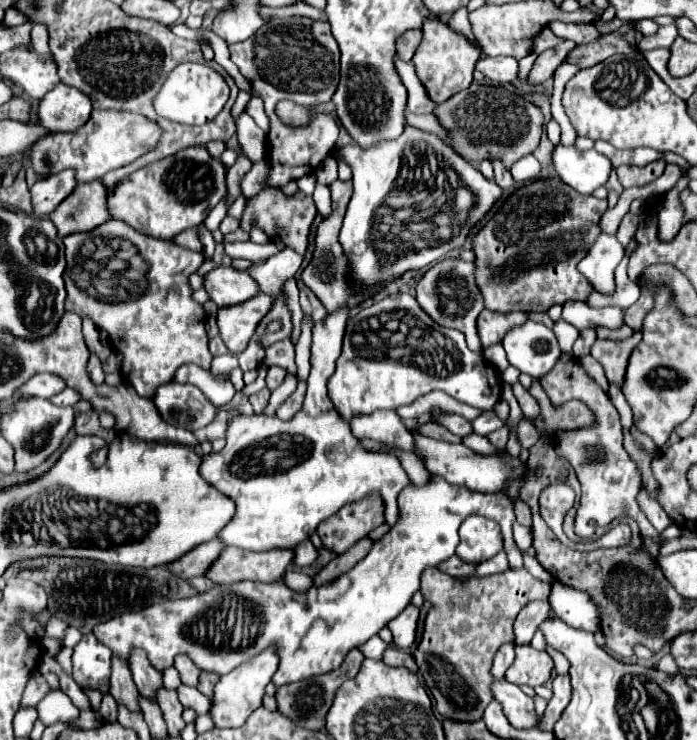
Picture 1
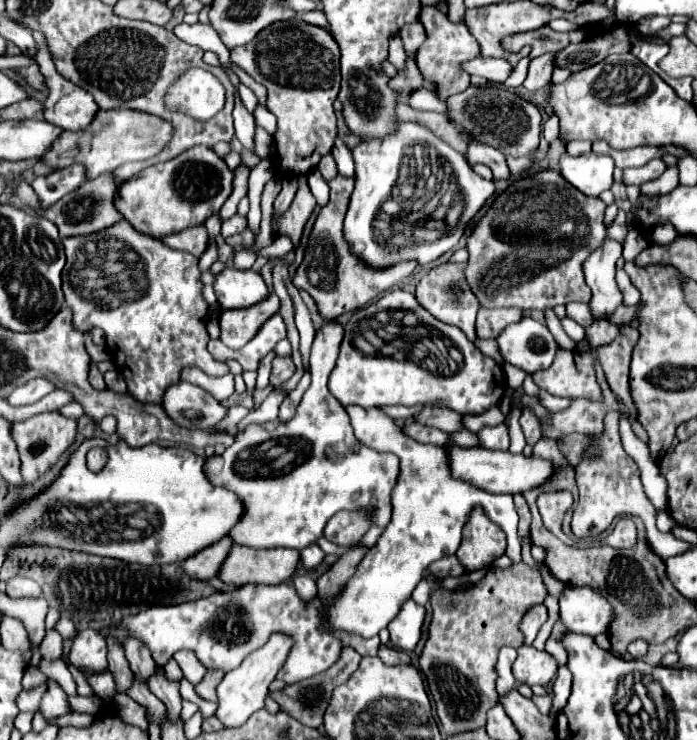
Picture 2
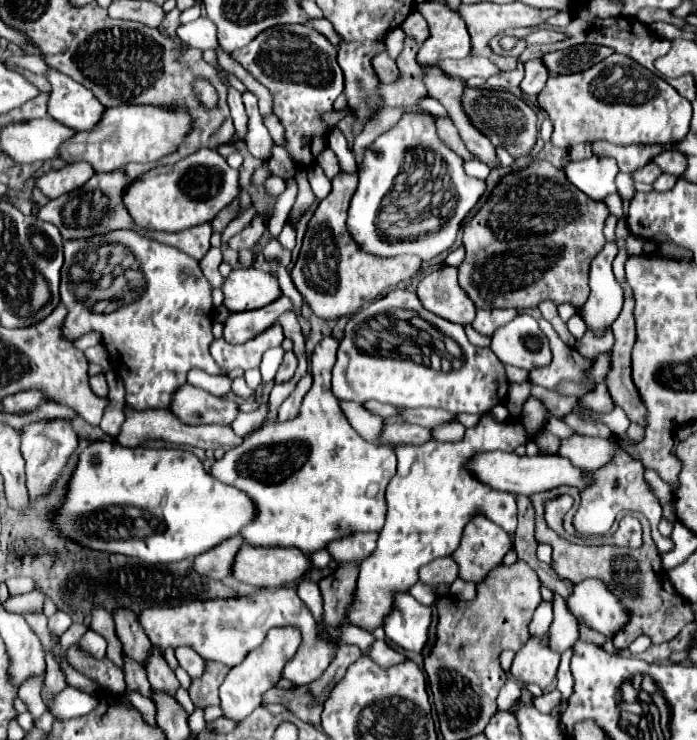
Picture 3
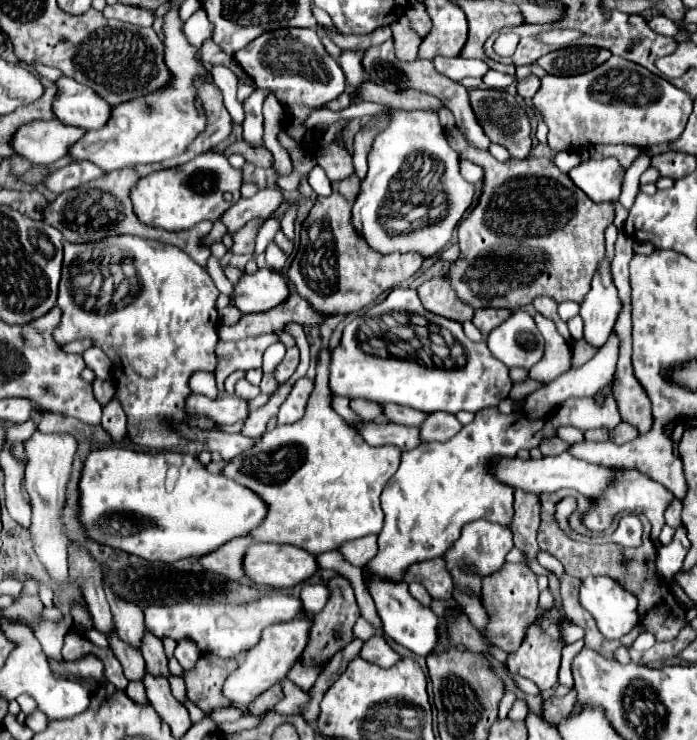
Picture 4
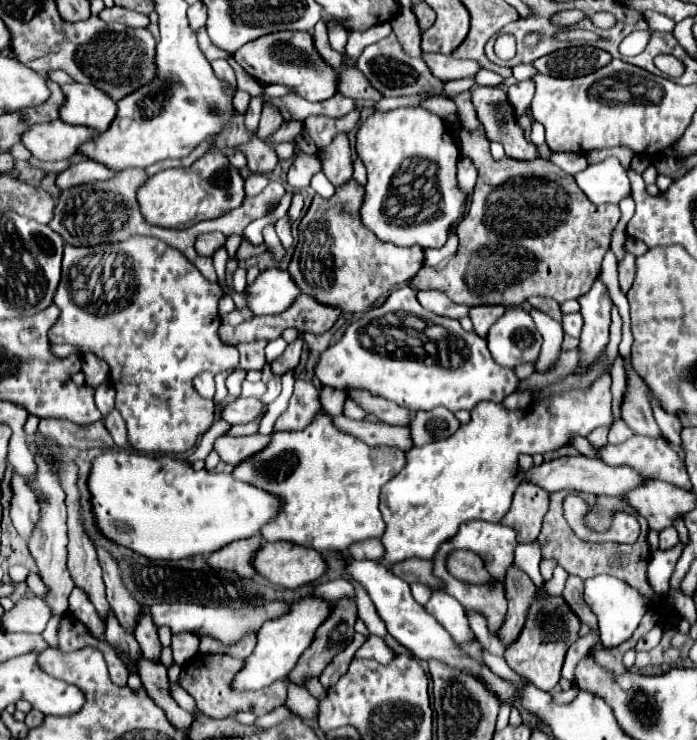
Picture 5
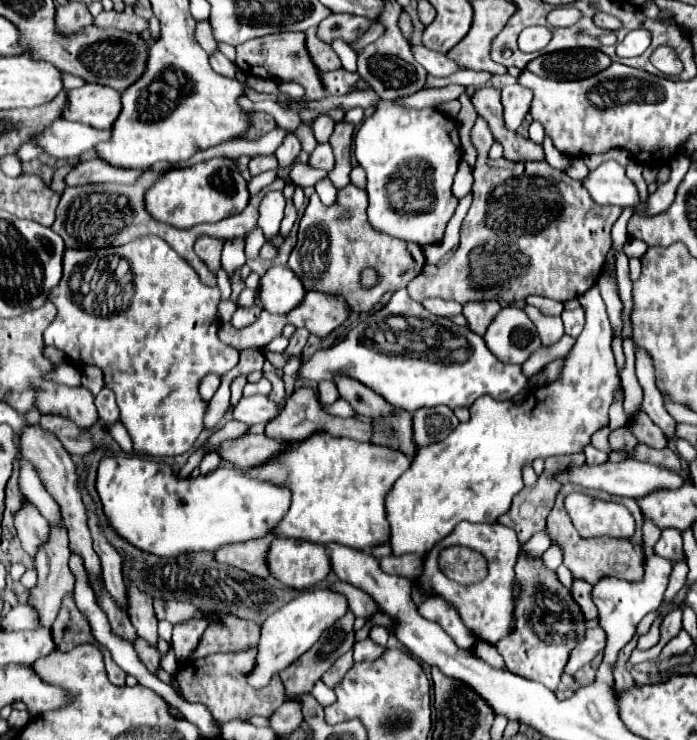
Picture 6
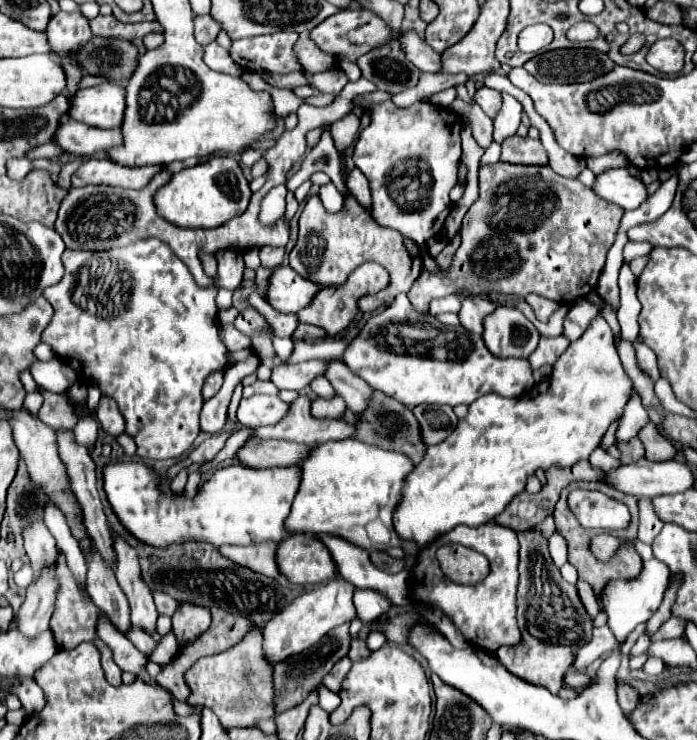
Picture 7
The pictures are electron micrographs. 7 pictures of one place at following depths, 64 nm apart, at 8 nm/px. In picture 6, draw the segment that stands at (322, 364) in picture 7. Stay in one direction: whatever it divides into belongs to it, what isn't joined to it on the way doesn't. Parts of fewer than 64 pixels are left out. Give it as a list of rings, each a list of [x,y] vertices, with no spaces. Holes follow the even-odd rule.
[[[406,288],[399,290],[392,295],[382,310],[378,310],[372,316],[366,316],[366,320],[362,324],[358,324],[346,336],[346,340],[342,344],[332,346],[326,352],[312,354],[312,358],[298,368],[294,380],[296,382],[304,382],[304,380],[320,382],[320,380],[332,380],[334,374],[344,372],[350,378],[364,382],[368,388],[372,388],[376,394],[380,394],[392,406],[408,410],[408,412],[414,412],[422,406],[438,406],[438,404],[446,404],[454,410],[458,406],[470,406],[476,398],[480,398],[484,394],[490,394],[492,398],[498,398],[498,400],[510,400],[516,394],[528,390],[528,378],[524,376],[522,366],[498,362],[498,358],[494,358],[494,354],[486,348],[484,338],[480,338],[474,332],[464,334],[464,338],[470,342],[470,358],[462,364],[445,364],[441,361],[431,361],[426,357],[386,356],[386,354],[380,354],[380,352],[368,348],[368,342],[364,338],[364,328],[370,322],[382,322],[388,316],[393,315],[434,320],[434,316],[430,316],[424,306],[410,300]]]

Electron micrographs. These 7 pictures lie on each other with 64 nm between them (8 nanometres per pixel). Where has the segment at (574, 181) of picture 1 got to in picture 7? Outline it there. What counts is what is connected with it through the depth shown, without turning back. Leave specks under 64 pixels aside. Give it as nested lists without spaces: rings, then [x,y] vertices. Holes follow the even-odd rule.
[[[628,168],[606,170],[600,176],[596,176],[594,192],[600,198],[606,198],[608,202],[622,206],[622,210],[636,210],[648,198],[646,184],[632,176]]]

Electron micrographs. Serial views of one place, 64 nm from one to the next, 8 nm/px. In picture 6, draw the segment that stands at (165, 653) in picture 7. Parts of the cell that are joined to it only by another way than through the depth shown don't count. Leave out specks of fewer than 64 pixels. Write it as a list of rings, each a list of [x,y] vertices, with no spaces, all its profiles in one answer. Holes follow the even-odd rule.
[[[170,646],[170,650],[168,650],[164,656],[160,656],[160,666],[162,666],[166,672],[176,674],[176,670],[178,670],[178,660],[176,660],[176,656],[174,656],[172,646]]]

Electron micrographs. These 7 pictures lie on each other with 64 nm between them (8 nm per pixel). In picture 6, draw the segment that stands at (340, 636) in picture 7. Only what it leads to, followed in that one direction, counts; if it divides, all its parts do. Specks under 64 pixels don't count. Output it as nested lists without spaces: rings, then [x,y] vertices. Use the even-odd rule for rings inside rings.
[[[348,612],[344,618],[340,618],[340,622],[336,626],[332,626],[330,630],[326,630],[326,634],[322,634],[322,638],[312,646],[312,650],[308,650],[306,654],[302,654],[298,658],[298,662],[292,662],[286,670],[280,672],[280,680],[284,684],[284,694],[286,700],[298,700],[304,694],[310,694],[314,684],[322,678],[322,674],[348,650],[352,650],[354,644],[354,614]]]

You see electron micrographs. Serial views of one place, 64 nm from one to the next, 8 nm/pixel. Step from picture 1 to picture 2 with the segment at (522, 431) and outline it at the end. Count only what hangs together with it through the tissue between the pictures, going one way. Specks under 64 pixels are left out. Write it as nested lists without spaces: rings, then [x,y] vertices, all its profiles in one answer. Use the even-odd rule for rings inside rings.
[[[528,406],[522,408],[520,426],[522,426],[522,430],[524,430],[524,436],[526,436],[526,442],[528,442],[528,444],[536,444],[536,442],[542,438],[542,424],[540,424],[540,420],[538,420],[538,416],[534,414],[532,408],[528,408]]]

